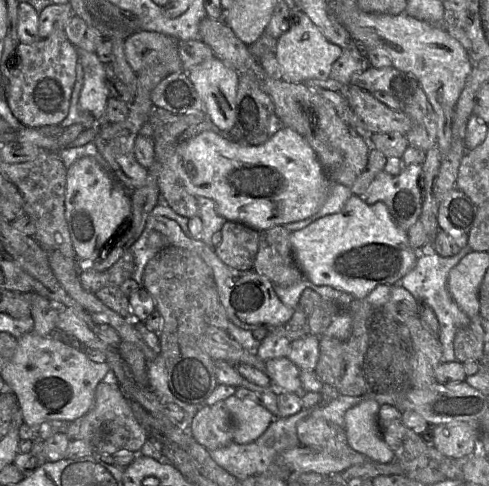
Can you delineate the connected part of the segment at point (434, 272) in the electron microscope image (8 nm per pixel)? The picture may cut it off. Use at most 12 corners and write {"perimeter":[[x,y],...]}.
{"perimeter":[[432,244],[398,285],[427,304],[439,322],[442,363],[455,361],[454,337],[470,318],[447,288],[452,257]]}

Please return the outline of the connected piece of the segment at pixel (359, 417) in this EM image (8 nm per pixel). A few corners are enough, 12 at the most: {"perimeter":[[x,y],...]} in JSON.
{"perimeter":[[366,400],[344,415],[352,450],[369,461],[395,456],[379,432],[380,404]]}

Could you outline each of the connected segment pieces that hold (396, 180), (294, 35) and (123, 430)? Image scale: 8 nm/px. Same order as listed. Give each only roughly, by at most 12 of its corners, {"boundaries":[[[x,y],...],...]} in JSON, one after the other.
{"boundaries":[[[423,165],[385,170],[364,198],[408,231],[423,208]],[[304,12],[276,44],[284,79],[331,78],[343,49]],[[112,379],[98,384],[92,408],[70,422],[70,440],[93,455],[140,453],[149,439]]]}

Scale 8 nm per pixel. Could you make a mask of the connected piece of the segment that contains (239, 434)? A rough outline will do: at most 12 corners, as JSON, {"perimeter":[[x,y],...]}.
{"perimeter":[[232,395],[233,442],[257,440],[274,420],[260,403]]}

